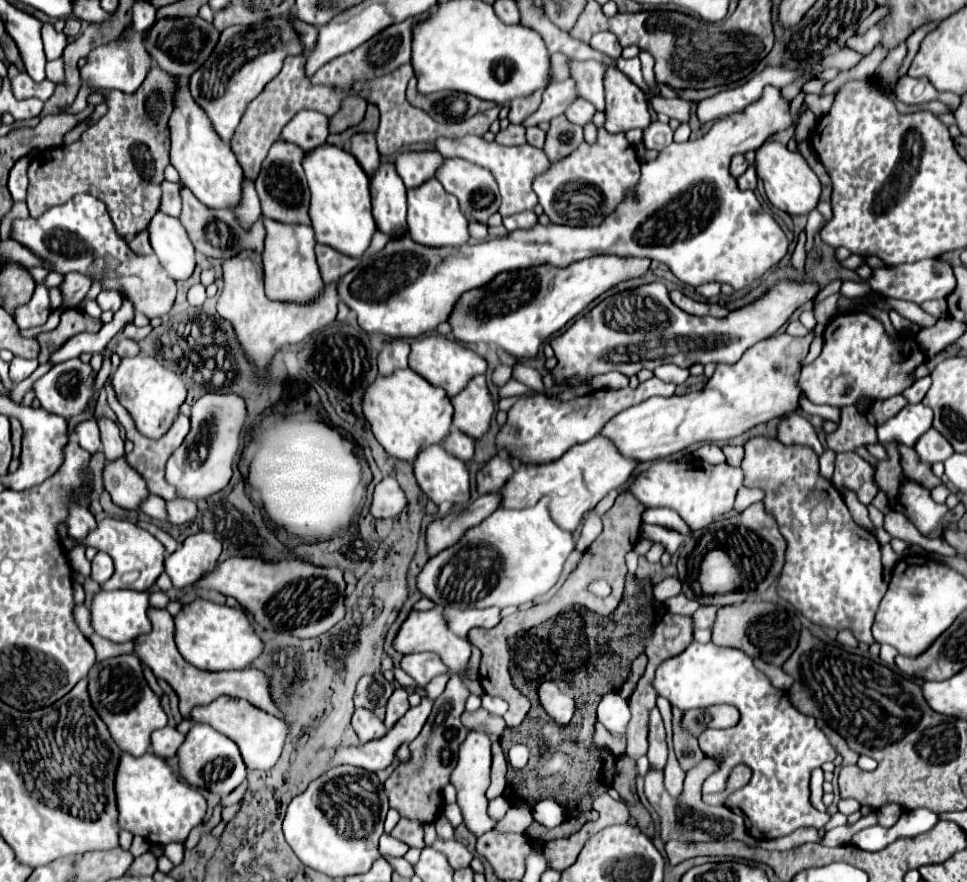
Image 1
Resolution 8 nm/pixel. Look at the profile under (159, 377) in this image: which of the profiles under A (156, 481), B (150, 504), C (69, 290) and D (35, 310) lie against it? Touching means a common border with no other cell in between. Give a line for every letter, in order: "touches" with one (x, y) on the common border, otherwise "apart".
A: touches (133, 420)
B: apart
C: apart
D: apart

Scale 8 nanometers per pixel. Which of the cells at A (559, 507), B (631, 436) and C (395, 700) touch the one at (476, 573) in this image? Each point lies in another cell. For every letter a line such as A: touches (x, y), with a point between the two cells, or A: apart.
A: touches (548, 512)
B: apart
C: apart

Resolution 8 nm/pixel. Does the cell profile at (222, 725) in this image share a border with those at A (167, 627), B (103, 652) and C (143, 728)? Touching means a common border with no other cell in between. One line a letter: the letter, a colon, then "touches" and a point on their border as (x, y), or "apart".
A: touches (235, 697)
B: apart
C: apart

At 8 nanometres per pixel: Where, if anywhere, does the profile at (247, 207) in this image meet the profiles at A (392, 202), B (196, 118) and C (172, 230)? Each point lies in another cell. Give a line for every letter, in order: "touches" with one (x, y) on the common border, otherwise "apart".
A: apart
B: touches (240, 193)
C: apart

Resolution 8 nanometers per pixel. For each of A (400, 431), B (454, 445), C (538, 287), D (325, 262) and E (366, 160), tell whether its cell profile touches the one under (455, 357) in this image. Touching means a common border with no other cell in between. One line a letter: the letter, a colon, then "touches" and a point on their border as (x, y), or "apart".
A: touches (429, 381)
B: apart
C: touches (455, 339)
D: apart
E: apart

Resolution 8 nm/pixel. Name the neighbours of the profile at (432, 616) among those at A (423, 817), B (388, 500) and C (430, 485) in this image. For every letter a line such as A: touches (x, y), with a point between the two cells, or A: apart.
A: touches (462, 682)
B: apart
C: apart

